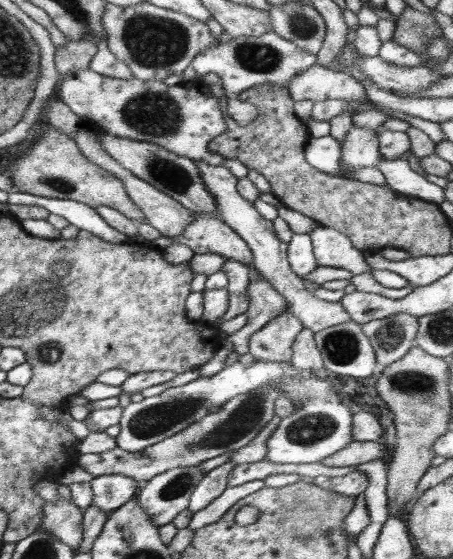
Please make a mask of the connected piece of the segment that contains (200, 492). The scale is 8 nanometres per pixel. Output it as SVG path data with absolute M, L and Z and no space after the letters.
M224 463L212 471L206 471L190 496L188 510L195 514L214 502L227 489L228 474L234 469L234 463Z

